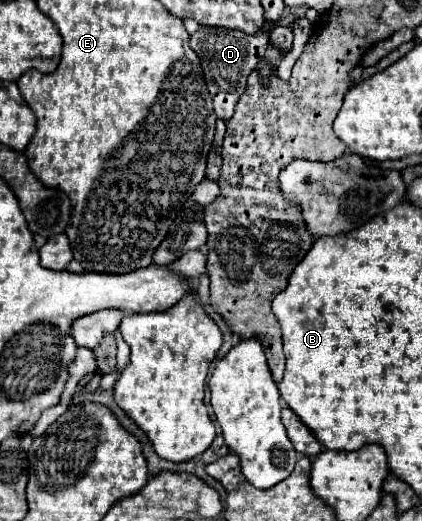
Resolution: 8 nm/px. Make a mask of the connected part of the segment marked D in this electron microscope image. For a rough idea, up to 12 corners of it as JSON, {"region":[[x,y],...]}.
{"region":[[199,27],[199,55],[219,119],[233,115],[269,33]]}

